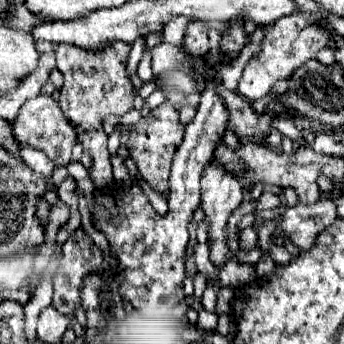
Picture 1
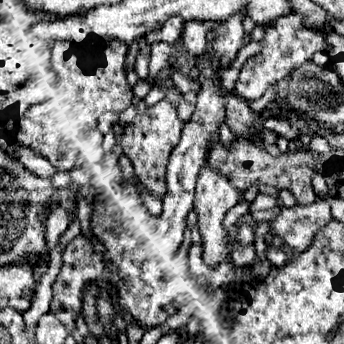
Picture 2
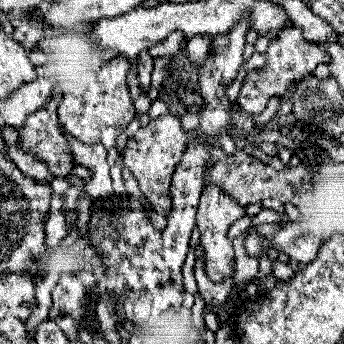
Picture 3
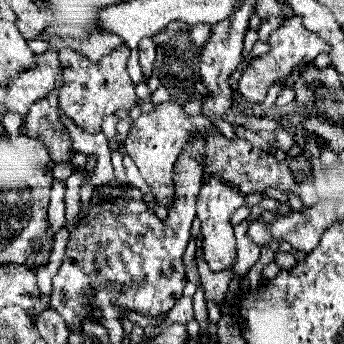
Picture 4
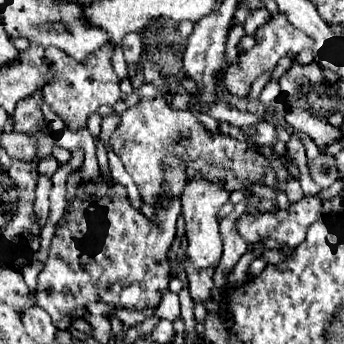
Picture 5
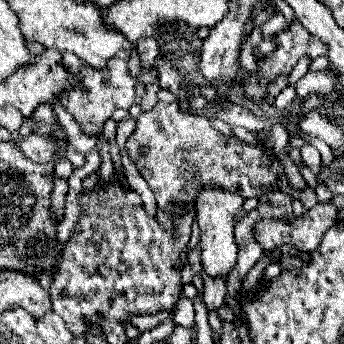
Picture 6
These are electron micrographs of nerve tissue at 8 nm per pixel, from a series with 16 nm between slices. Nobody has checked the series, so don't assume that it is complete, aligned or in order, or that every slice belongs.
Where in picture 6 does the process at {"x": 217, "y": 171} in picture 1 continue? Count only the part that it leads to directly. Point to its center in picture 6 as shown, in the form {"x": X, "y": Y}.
{"x": 216, "y": 208}

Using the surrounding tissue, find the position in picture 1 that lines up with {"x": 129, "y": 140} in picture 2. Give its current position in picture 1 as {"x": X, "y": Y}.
{"x": 133, "y": 142}

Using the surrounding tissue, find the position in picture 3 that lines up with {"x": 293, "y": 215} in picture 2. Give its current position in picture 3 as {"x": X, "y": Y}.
{"x": 297, "y": 228}

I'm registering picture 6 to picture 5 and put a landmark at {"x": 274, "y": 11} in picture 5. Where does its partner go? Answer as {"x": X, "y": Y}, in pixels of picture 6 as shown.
{"x": 290, "y": 16}

